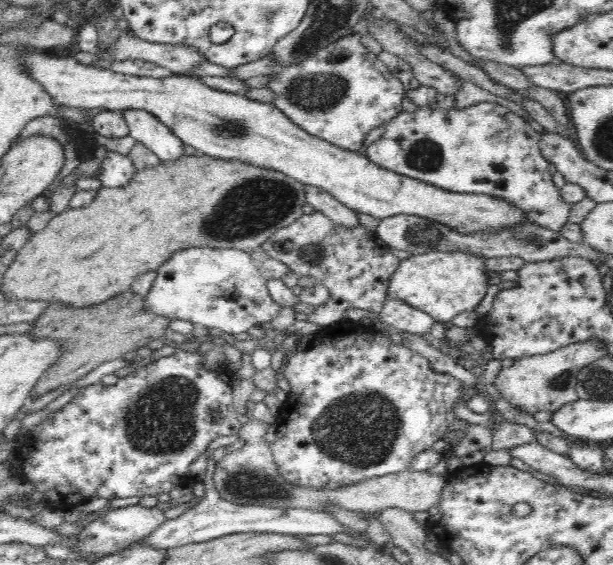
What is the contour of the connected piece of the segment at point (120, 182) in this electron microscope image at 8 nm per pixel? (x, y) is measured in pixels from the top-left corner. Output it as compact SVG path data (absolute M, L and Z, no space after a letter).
M108 151L105 154L101 170L99 180L102 182L102 186L107 188L124 188L137 174L132 159L128 155L114 151Z

